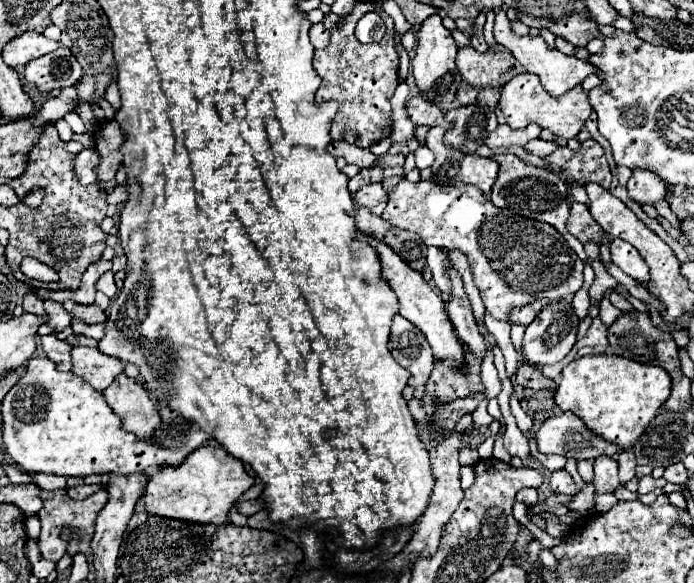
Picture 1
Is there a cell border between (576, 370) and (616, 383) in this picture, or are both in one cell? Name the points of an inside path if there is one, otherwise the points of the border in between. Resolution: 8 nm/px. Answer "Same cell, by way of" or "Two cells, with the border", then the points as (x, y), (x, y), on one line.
Same cell, by way of (597, 378)

